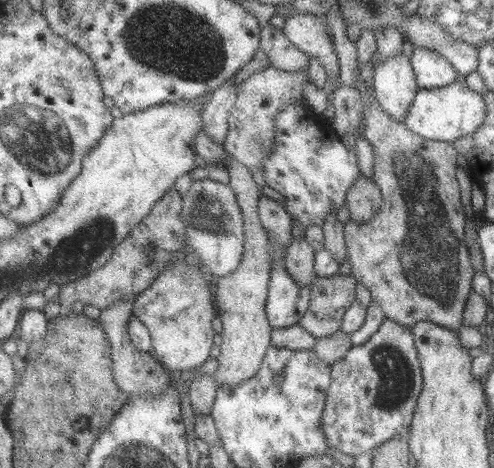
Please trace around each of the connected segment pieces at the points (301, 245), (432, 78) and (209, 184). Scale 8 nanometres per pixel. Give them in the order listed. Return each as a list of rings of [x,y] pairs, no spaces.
[[[293,238],[287,252],[285,264],[299,284],[312,286],[316,273],[316,251],[309,246],[307,240]]]
[[[413,47],[411,57],[420,88],[434,90],[457,81],[457,69],[439,51]]]
[[[209,178],[196,180],[184,192],[183,208],[188,244],[195,248],[202,266],[217,278],[235,272],[243,260],[246,231],[244,212],[233,187]]]

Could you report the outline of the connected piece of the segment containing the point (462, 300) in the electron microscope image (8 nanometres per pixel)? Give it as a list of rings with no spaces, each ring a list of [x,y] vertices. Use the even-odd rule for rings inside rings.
[[[363,78],[358,89],[364,98],[364,112],[367,113],[363,136],[375,150],[375,175],[372,179],[380,185],[385,204],[382,211],[366,223],[357,225],[355,220],[350,219],[345,224],[351,272],[371,292],[372,299],[381,304],[387,318],[410,327],[421,321],[431,321],[451,327],[459,334],[458,326],[465,324],[465,309],[474,290],[476,275],[465,238],[467,215],[457,180],[457,158],[461,152],[455,148],[455,143],[429,140],[407,128],[403,122],[393,119],[381,107],[375,89],[369,90]]]

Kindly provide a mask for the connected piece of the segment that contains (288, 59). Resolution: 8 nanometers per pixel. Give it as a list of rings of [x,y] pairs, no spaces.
[[[267,24],[262,28],[262,50],[271,64],[278,69],[299,71],[309,68],[308,54],[297,48],[284,34],[284,30]]]

